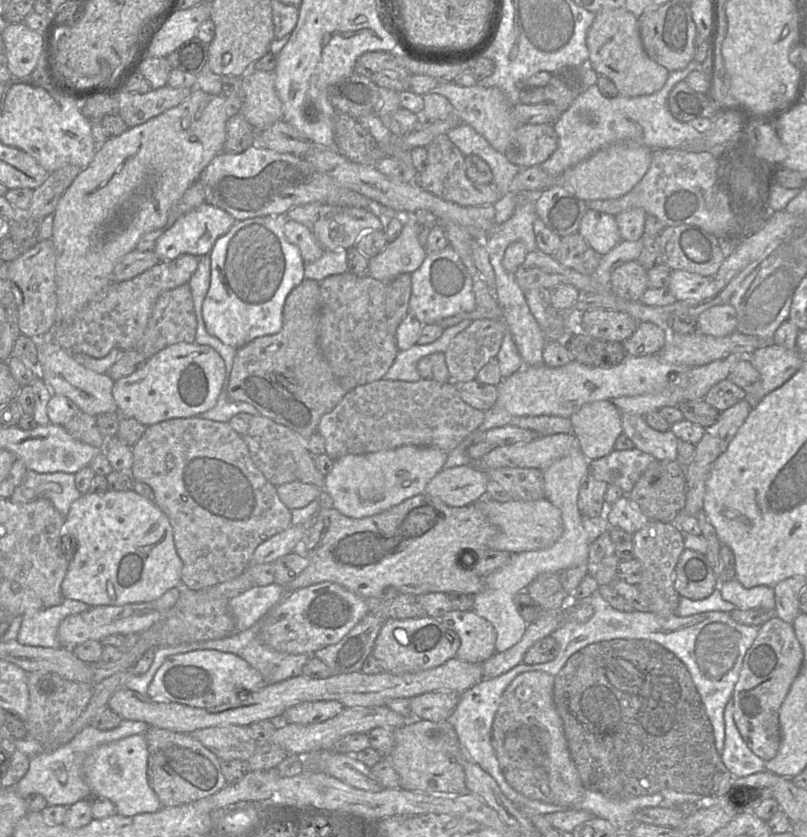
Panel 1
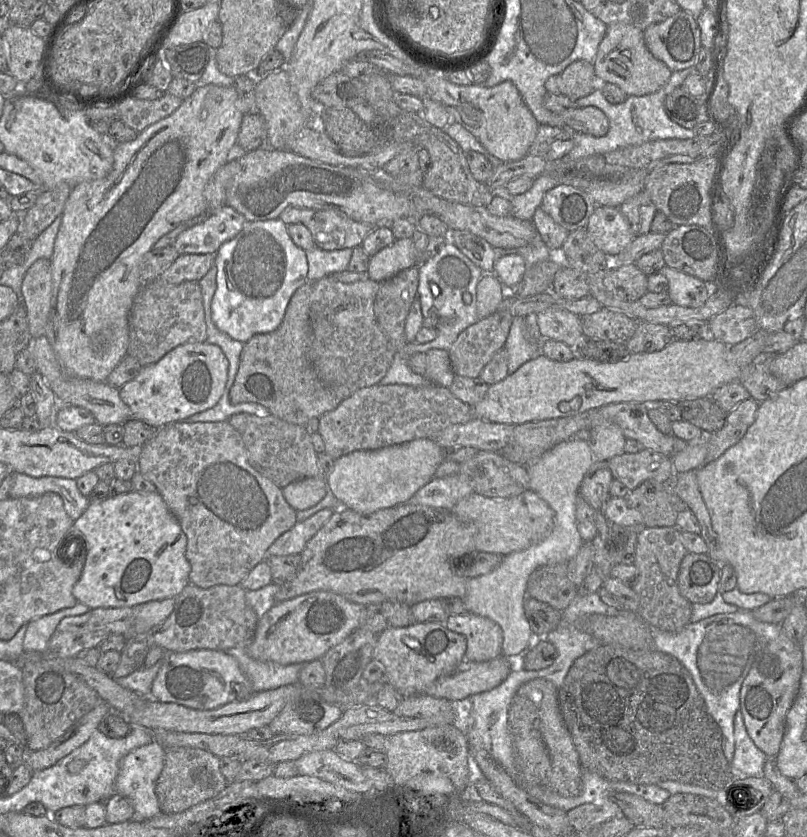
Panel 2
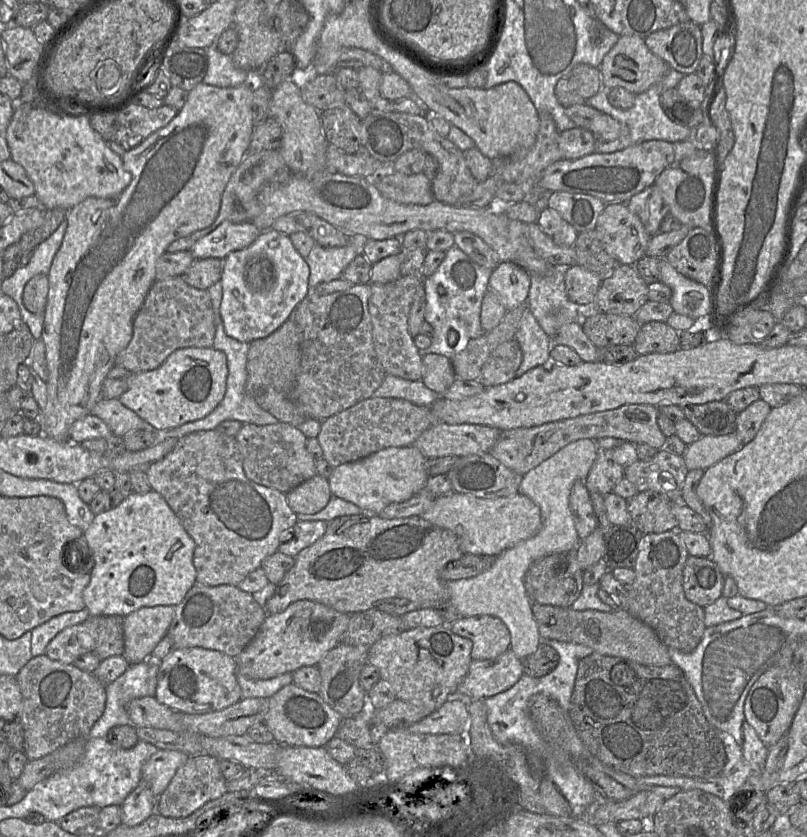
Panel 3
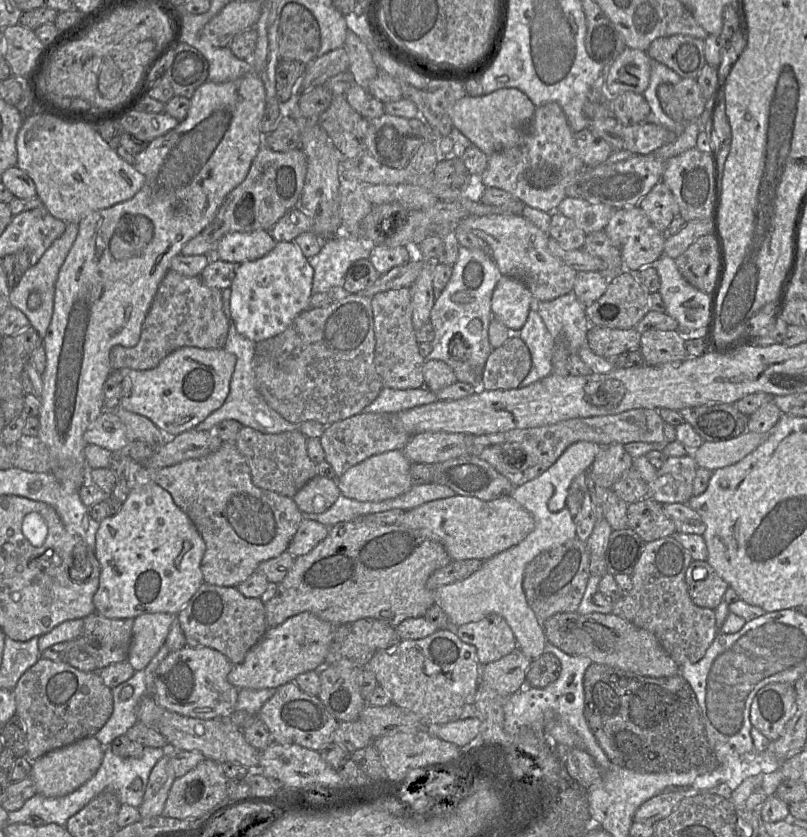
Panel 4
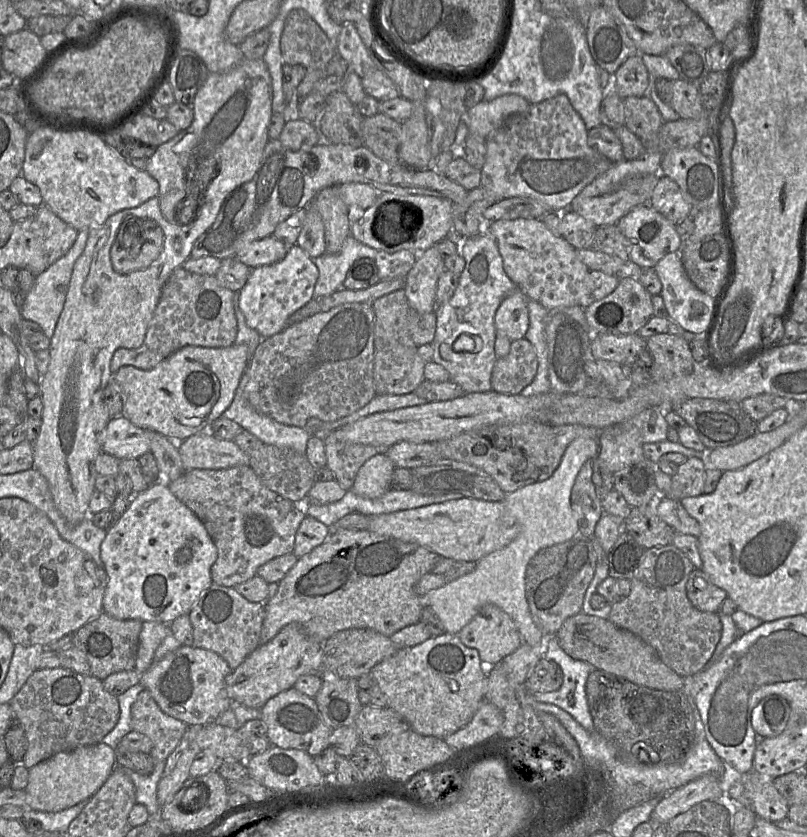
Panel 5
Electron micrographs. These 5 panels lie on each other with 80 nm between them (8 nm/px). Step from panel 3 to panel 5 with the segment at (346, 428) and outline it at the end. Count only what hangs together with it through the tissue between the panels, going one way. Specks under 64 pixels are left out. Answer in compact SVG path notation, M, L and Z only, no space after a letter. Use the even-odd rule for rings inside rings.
M332 435L324 436L327 467L335 474L335 479L345 490L351 490L356 475L362 465L387 448L338 441Z

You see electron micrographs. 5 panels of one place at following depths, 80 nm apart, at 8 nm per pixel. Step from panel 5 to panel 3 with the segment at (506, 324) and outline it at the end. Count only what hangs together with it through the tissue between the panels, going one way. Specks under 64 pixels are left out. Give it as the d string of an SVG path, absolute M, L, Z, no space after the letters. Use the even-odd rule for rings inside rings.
M511 262L498 263L488 282L488 290L497 296L506 311L525 305L529 288L528 272Z

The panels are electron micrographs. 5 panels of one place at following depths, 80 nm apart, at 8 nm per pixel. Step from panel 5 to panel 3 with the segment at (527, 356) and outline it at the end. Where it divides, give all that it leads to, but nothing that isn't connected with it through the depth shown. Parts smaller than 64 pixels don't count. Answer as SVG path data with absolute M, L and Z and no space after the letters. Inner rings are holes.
M513 339L500 344L483 366L481 383L485 388L489 388L513 380L522 363L522 358L522 351L516 340Z

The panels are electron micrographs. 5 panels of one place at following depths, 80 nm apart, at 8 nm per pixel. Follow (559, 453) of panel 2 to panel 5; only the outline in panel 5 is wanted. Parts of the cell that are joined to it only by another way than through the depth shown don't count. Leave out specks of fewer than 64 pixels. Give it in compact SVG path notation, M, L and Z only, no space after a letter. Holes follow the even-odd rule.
M579 437L567 446L559 466L550 478L506 494L502 502L520 528L518 536L507 546L477 561L473 572L422 597L424 606L430 606L439 617L445 633L458 635L482 606L494 604L514 621L523 644L543 648L547 637L535 624L525 594L527 565L541 549L561 544L580 534L571 508L571 490L582 466L597 457L597 454L598 438Z

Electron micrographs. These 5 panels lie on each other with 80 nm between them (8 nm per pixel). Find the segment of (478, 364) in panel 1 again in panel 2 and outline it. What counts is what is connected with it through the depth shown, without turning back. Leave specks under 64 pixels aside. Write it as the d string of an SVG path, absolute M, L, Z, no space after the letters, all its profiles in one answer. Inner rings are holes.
M494 313L462 331L448 351L456 376L480 378L483 368L503 349L514 316Z

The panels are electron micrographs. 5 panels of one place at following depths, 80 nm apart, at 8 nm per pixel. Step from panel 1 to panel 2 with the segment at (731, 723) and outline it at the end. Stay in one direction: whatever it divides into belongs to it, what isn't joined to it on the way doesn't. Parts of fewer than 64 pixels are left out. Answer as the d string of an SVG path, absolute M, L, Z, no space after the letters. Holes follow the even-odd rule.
M741 712L734 718L735 752L730 767L732 774L745 774L750 777L763 776L767 755L750 738Z

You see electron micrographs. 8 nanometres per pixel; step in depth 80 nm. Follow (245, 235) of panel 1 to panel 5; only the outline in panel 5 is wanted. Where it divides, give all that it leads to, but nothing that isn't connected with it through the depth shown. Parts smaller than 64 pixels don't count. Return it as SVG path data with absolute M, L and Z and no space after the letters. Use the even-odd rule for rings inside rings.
M297 244L288 248L283 260L270 265L252 268L246 284L236 293L237 304L244 315L247 326L257 331L263 339L283 330L287 326L289 317L313 298L317 278L318 269L313 263L313 259Z

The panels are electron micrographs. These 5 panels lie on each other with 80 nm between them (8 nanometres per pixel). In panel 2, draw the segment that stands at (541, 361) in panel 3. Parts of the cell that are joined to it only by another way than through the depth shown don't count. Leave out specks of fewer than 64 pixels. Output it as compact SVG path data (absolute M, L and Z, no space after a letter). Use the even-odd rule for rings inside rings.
M514 317L504 349L508 355L508 374L542 354L542 341L531 338L525 317Z

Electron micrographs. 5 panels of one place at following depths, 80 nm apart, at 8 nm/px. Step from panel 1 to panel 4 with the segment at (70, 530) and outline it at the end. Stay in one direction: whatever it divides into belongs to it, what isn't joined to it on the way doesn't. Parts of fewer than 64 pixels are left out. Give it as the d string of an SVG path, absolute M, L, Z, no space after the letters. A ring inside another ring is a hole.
M150 482L140 488L131 489L130 494L122 503L119 511L114 515L107 516L99 522L99 528L96 533L96 542L93 549L94 555L101 567L99 586L93 597L95 612L108 618L135 618L144 613L156 612L166 612L176 615L187 604L201 584L204 583L201 571L201 560L205 549L205 542L197 528L187 514L176 505L168 491L154 482Z

